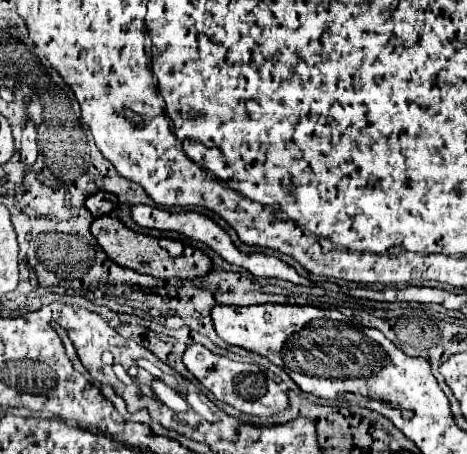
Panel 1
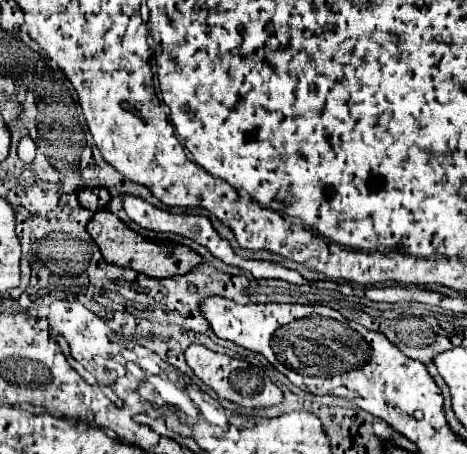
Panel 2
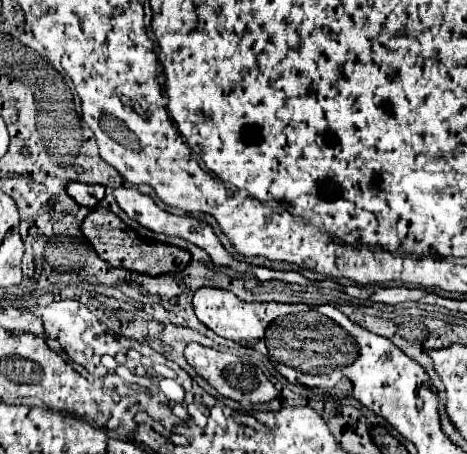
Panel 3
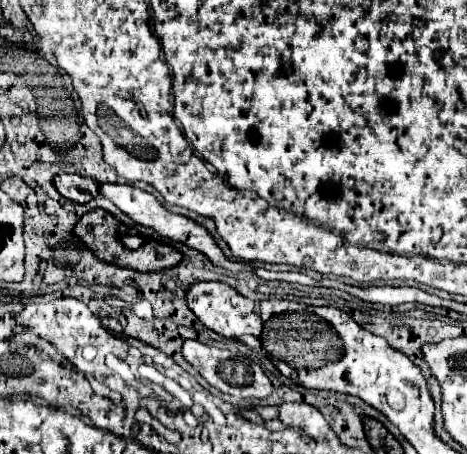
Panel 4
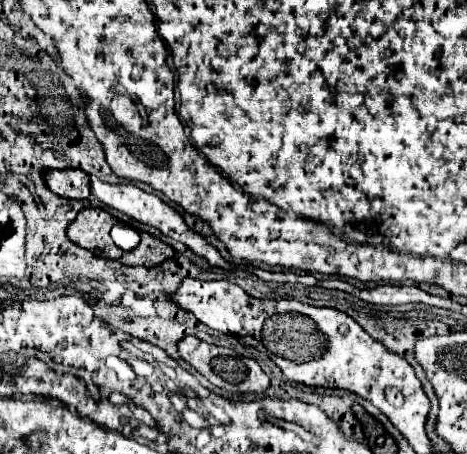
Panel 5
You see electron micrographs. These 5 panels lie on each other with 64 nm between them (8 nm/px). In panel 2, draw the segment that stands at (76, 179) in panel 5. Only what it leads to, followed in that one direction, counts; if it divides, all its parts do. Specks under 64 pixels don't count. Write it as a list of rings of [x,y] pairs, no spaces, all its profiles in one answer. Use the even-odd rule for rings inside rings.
[[[82,188],[78,190],[78,202],[88,208],[90,212],[98,212],[110,202],[110,192],[104,188]]]

